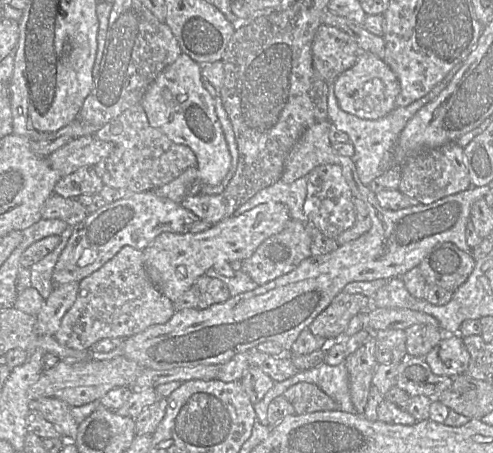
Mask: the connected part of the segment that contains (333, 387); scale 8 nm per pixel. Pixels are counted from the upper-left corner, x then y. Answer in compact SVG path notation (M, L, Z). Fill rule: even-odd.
M323 362L315 368L301 370L282 382L275 382L263 399L253 405L258 421L263 425L268 425L267 412L270 402L283 395L288 388L300 382L313 383L318 386L337 403L338 410L356 413L351 401L349 374L345 363L342 362L339 365L332 366Z

